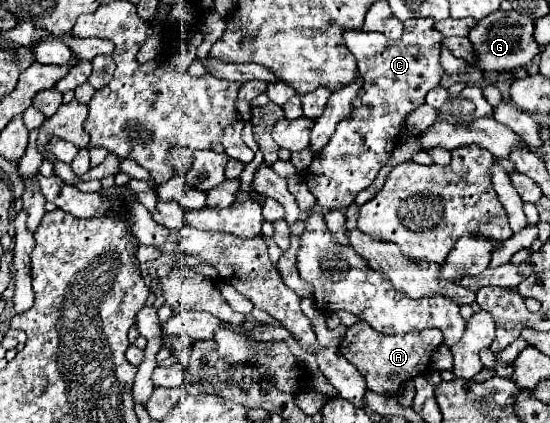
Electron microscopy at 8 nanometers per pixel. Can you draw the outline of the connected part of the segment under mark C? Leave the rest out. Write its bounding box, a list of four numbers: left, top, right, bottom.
[302,17,442,209]

